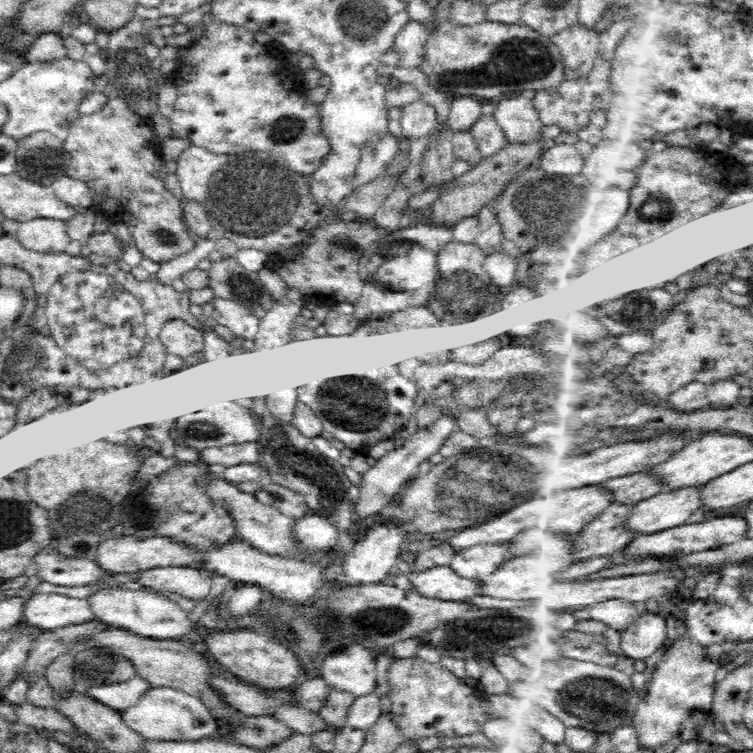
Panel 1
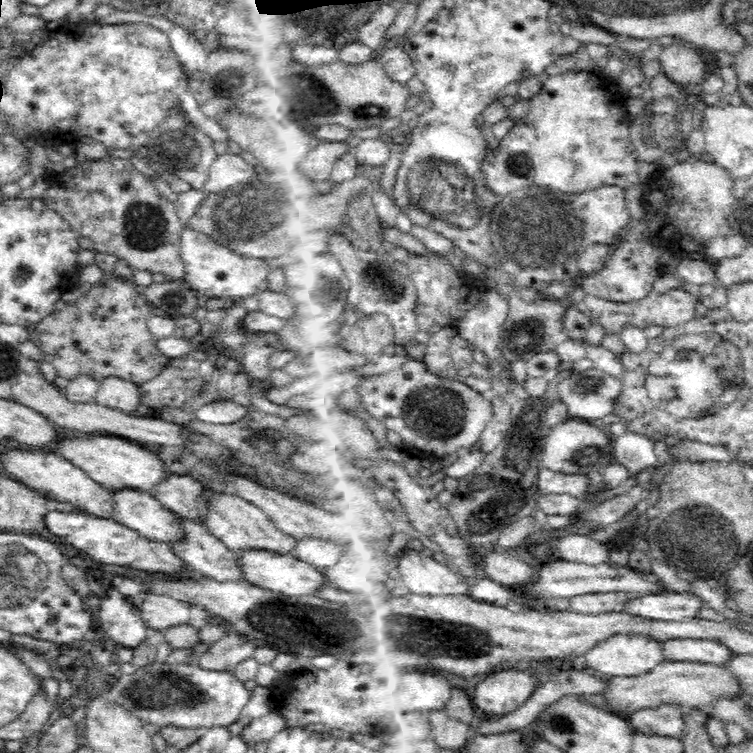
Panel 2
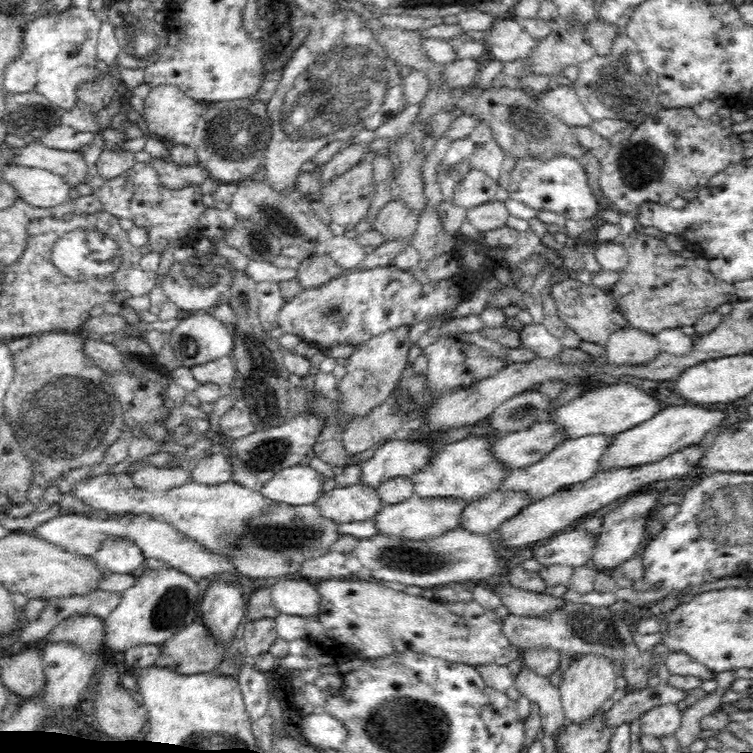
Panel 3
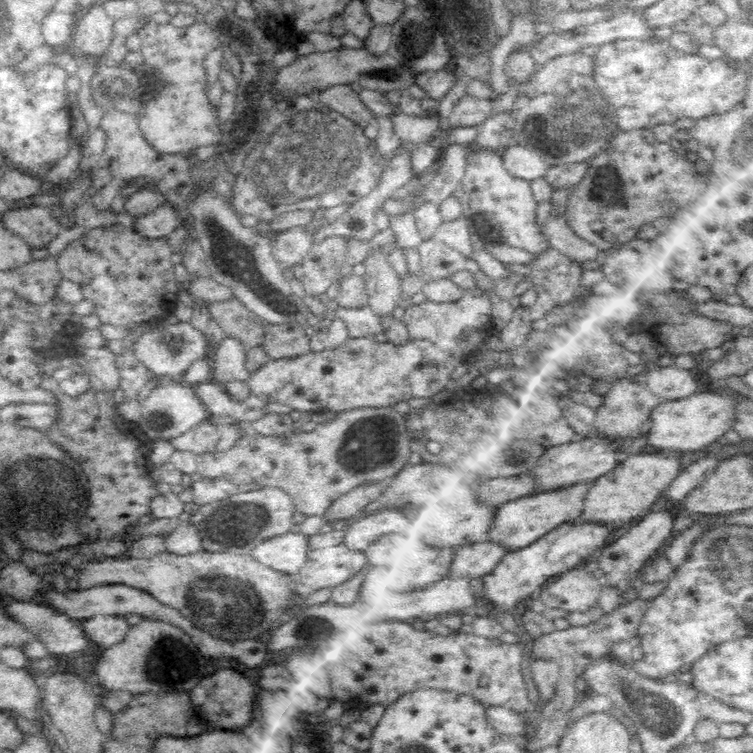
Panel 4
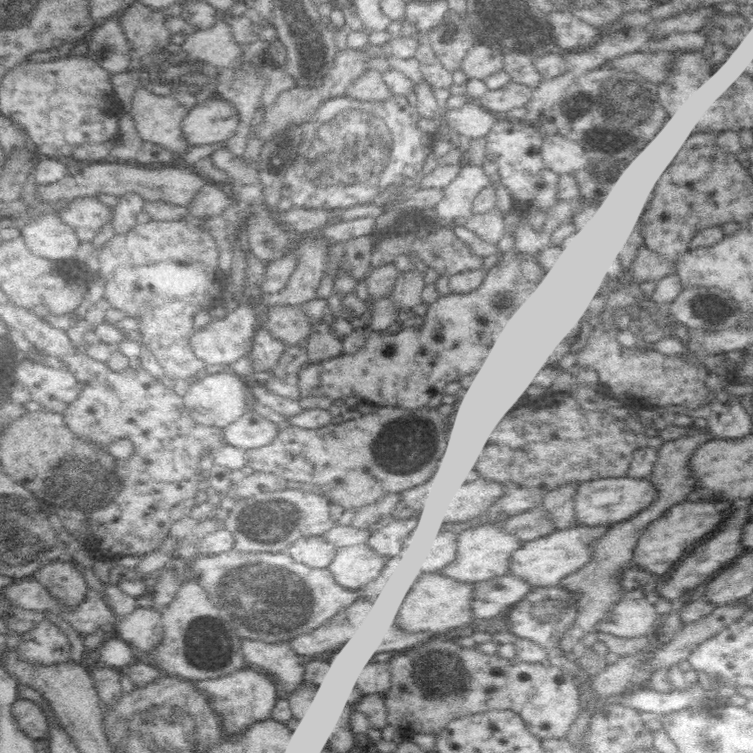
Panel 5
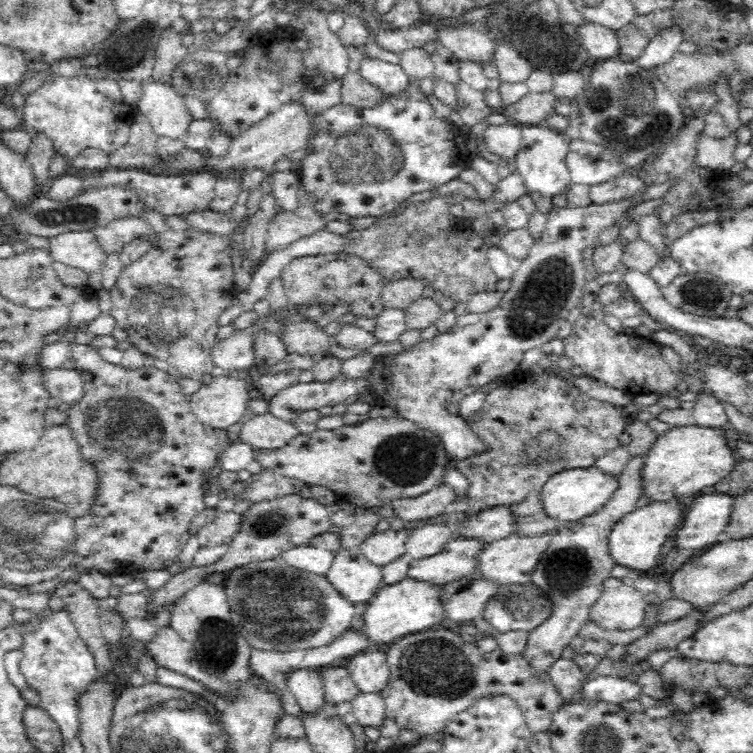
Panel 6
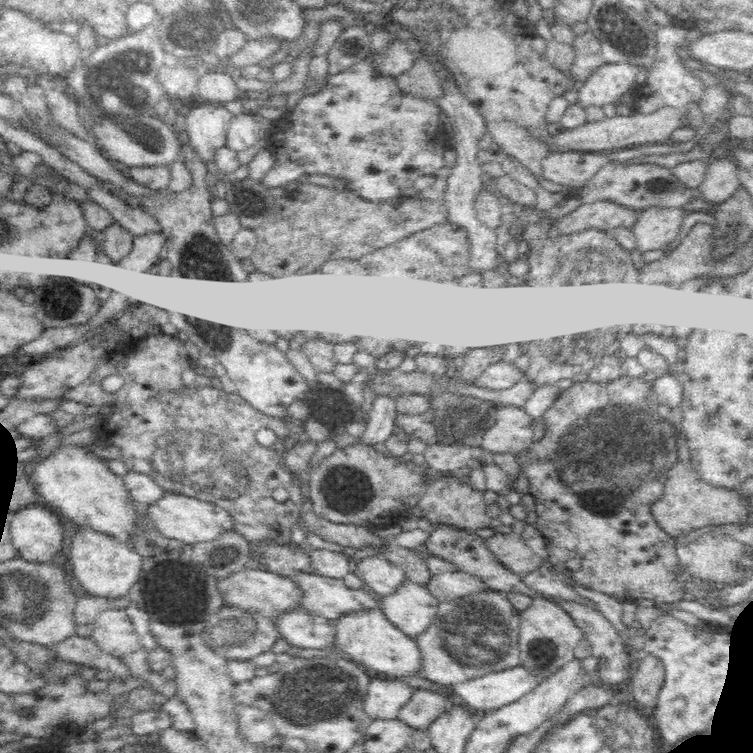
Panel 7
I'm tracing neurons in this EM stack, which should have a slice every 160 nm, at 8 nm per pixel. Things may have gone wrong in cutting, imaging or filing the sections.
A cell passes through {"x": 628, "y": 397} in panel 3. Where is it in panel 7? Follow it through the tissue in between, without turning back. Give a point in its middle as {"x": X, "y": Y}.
{"x": 181, "y": 518}

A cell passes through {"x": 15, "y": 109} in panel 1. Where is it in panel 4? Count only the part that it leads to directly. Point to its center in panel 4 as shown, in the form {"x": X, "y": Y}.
{"x": 25, "y": 116}

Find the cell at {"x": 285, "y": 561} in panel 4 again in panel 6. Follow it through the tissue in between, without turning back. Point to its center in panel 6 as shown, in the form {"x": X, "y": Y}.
{"x": 310, "y": 559}

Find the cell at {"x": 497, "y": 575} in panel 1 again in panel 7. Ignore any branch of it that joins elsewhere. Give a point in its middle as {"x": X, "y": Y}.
{"x": 371, "y": 640}

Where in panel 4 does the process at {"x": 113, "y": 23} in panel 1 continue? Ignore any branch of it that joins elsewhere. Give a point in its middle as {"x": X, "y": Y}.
{"x": 93, "y": 36}

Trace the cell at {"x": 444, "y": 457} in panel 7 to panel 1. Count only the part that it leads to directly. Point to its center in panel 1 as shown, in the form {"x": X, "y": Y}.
{"x": 231, "y": 456}

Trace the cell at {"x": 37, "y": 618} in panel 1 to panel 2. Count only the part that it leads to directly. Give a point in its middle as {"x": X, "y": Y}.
{"x": 688, "y": 650}

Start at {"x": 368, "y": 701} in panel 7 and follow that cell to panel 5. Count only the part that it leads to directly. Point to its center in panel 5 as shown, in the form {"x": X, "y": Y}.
{"x": 373, "y": 678}

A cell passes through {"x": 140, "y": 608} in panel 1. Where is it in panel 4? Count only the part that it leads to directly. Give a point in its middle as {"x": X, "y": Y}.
{"x": 107, "y": 632}

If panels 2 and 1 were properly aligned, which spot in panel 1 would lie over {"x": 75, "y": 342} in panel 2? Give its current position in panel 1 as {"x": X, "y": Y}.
{"x": 736, "y": 354}

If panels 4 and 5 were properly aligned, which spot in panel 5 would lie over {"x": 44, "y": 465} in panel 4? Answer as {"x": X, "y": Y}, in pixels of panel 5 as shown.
{"x": 83, "y": 454}

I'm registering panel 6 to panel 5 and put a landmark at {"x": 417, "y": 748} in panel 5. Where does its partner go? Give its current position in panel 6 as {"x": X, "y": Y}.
{"x": 407, "y": 742}

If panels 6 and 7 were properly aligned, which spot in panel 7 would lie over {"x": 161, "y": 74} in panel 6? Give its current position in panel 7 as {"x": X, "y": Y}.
{"x": 600, "y": 61}

